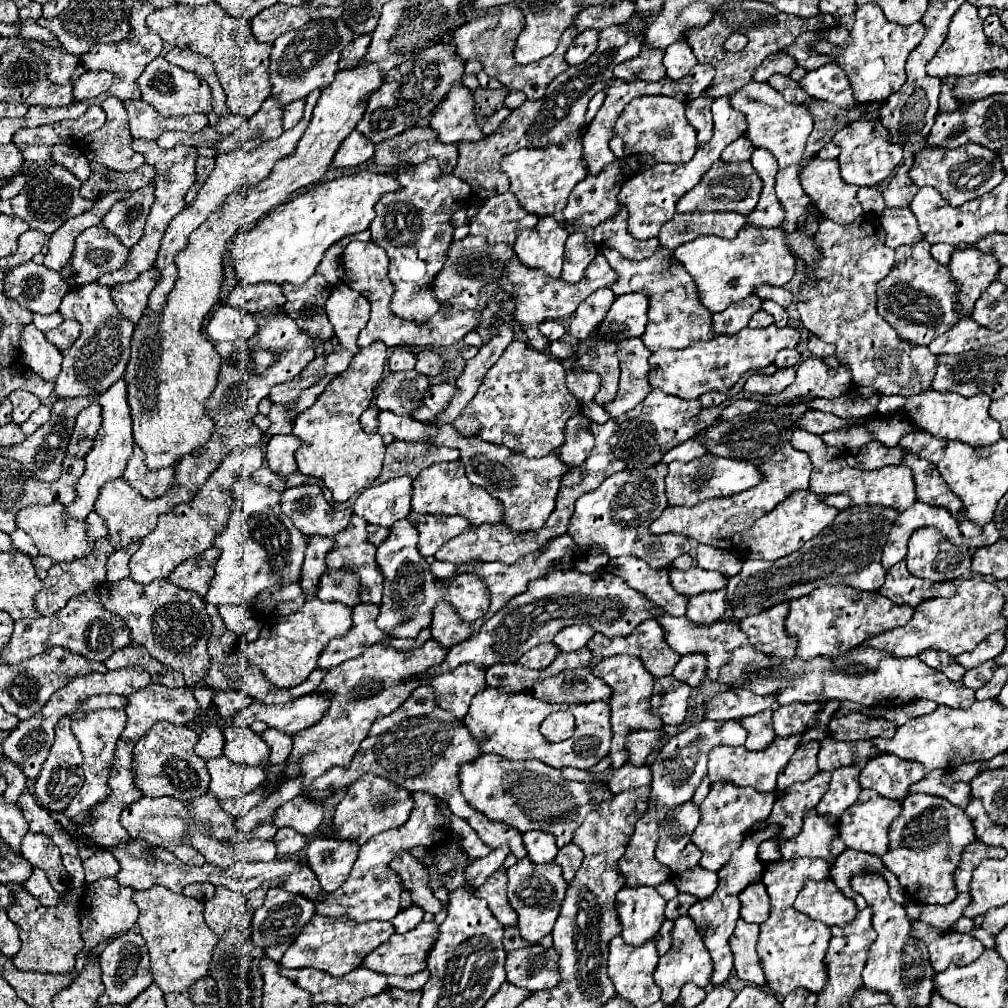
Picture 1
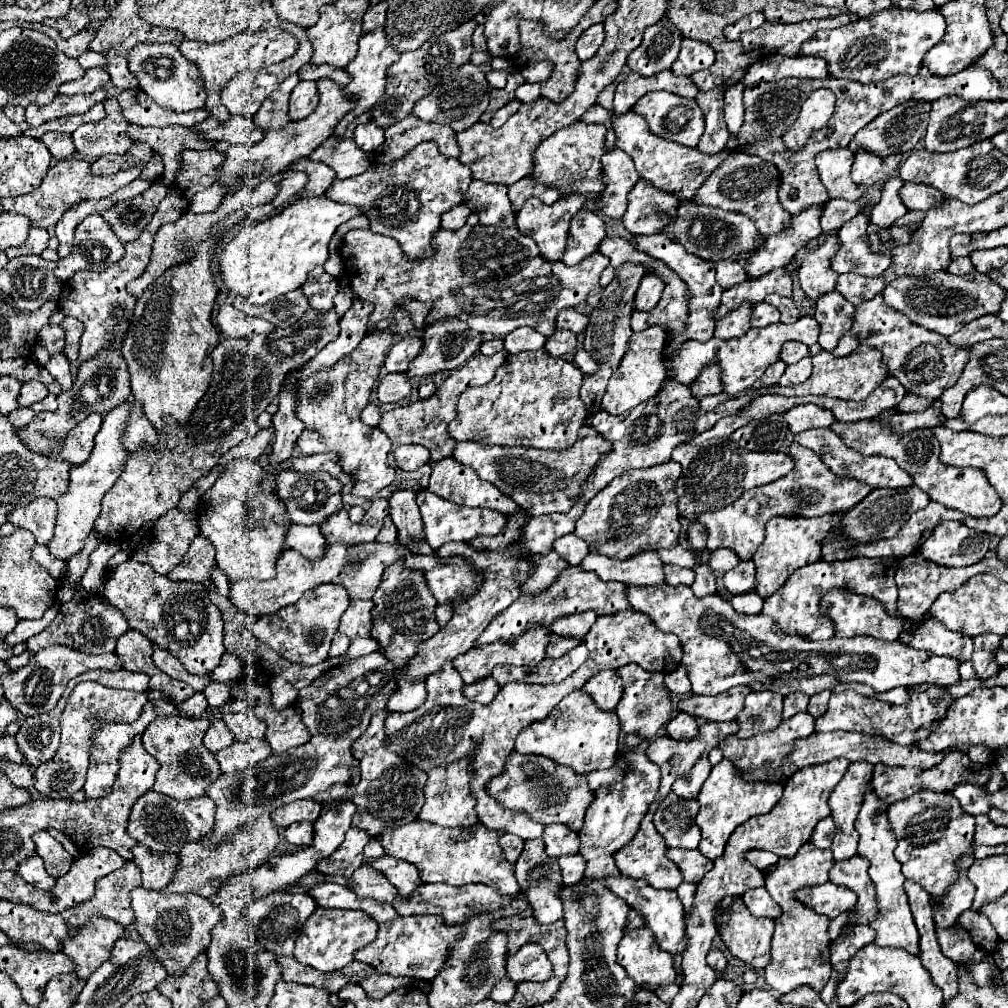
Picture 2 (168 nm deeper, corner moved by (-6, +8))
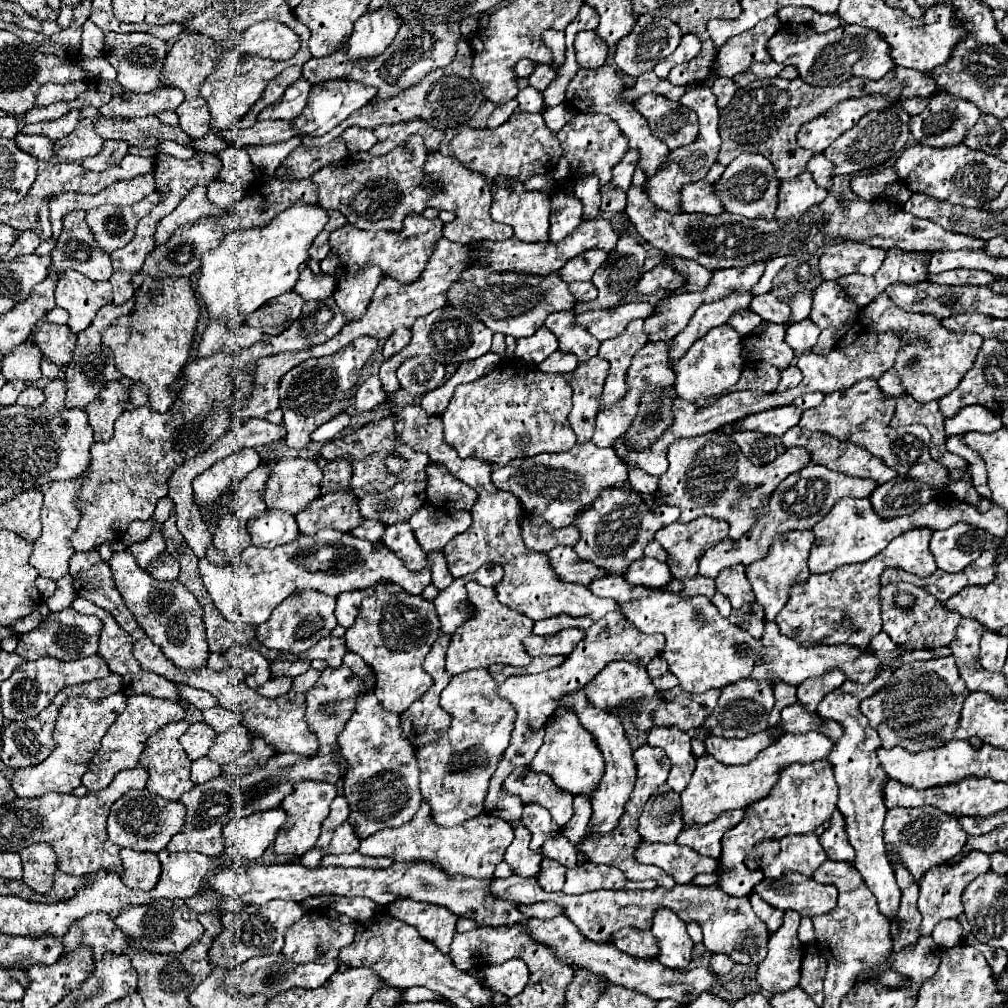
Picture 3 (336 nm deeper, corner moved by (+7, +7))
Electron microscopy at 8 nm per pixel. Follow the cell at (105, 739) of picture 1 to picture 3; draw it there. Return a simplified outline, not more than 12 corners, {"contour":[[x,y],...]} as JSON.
{"contour":[[130,696],[82,786],[106,788],[138,766],[146,738],[184,720],[178,702]]}

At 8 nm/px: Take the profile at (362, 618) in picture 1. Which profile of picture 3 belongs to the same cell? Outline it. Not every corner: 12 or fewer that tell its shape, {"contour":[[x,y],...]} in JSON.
{"contour":[[372,588],[344,592],[336,602],[338,626],[350,628]]}

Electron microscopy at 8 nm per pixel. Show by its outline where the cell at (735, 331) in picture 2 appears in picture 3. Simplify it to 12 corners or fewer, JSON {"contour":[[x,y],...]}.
{"contour":[[722,324],[674,364],[678,398],[718,396],[744,370],[740,336]]}

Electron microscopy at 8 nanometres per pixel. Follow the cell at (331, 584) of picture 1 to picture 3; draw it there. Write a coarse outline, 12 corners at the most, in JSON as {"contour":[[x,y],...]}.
{"contour":[[336,530],[276,548],[248,546],[238,566],[202,558],[216,608],[266,622],[286,596],[328,596],[392,580],[432,584],[382,542]]}

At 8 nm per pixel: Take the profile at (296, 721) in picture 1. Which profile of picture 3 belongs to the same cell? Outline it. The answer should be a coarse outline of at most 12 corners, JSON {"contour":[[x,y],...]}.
{"contour":[[180,686],[180,698],[206,710],[220,706],[206,690]]}

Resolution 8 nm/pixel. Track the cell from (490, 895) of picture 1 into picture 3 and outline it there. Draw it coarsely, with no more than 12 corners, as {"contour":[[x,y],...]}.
{"contour":[[422,804],[402,828],[360,842],[366,856],[426,860],[448,876],[494,878],[514,840],[480,814],[452,828]]}

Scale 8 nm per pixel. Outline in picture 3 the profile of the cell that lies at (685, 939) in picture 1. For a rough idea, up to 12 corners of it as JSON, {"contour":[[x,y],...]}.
{"contour":[[712,954],[714,974],[730,972],[734,962],[728,956]]}

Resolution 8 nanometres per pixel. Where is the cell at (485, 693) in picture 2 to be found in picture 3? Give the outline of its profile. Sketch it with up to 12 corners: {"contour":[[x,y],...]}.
{"contour":[[486,670],[440,694],[452,724],[416,752],[438,826],[482,814],[514,710]]}

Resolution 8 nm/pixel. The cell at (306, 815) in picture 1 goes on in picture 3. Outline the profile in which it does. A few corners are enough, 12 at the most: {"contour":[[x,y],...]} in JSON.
{"contour":[[286,810],[234,818],[226,854],[256,860],[286,822]]}

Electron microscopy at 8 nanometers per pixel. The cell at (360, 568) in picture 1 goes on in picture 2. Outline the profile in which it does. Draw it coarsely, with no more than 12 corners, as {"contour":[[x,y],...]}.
{"contour":[[375,499],[363,523],[347,511],[327,517],[321,533],[327,543],[369,543],[389,515],[389,503]]}

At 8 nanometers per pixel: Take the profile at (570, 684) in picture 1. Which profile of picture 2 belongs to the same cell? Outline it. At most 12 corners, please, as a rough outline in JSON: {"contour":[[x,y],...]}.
{"contour":[[601,671],[583,685],[601,711],[615,711],[623,695],[617,671]]}

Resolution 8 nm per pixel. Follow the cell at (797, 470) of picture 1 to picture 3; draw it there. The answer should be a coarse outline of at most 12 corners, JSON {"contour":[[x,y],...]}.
{"contour":[[810,462],[758,508],[758,522],[702,554],[716,578],[768,552],[776,534],[814,528],[838,500],[868,498],[874,480]]}

